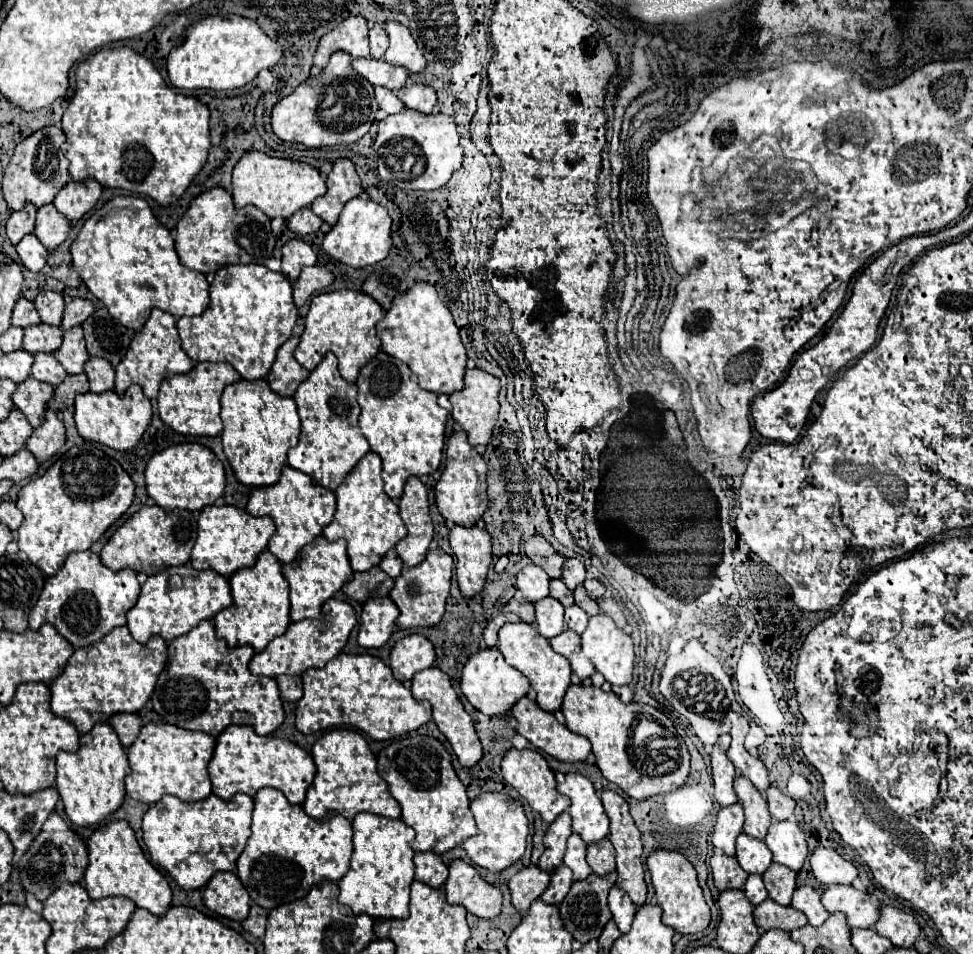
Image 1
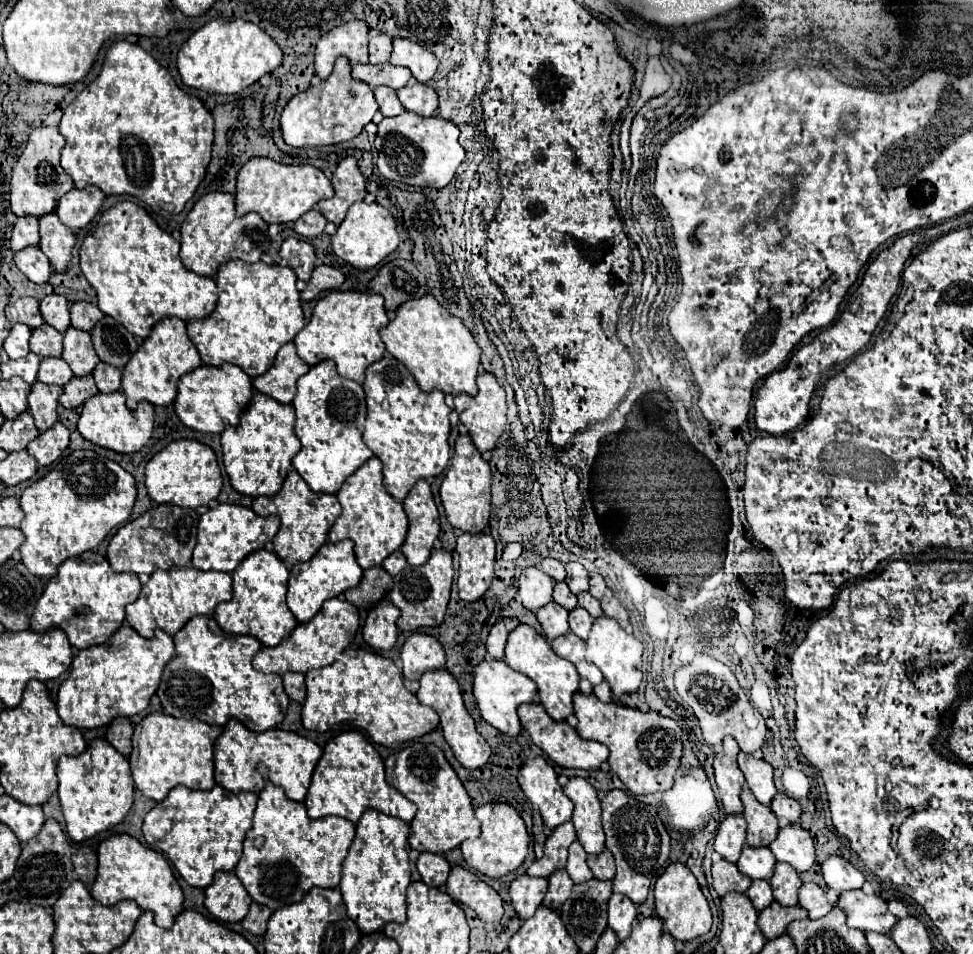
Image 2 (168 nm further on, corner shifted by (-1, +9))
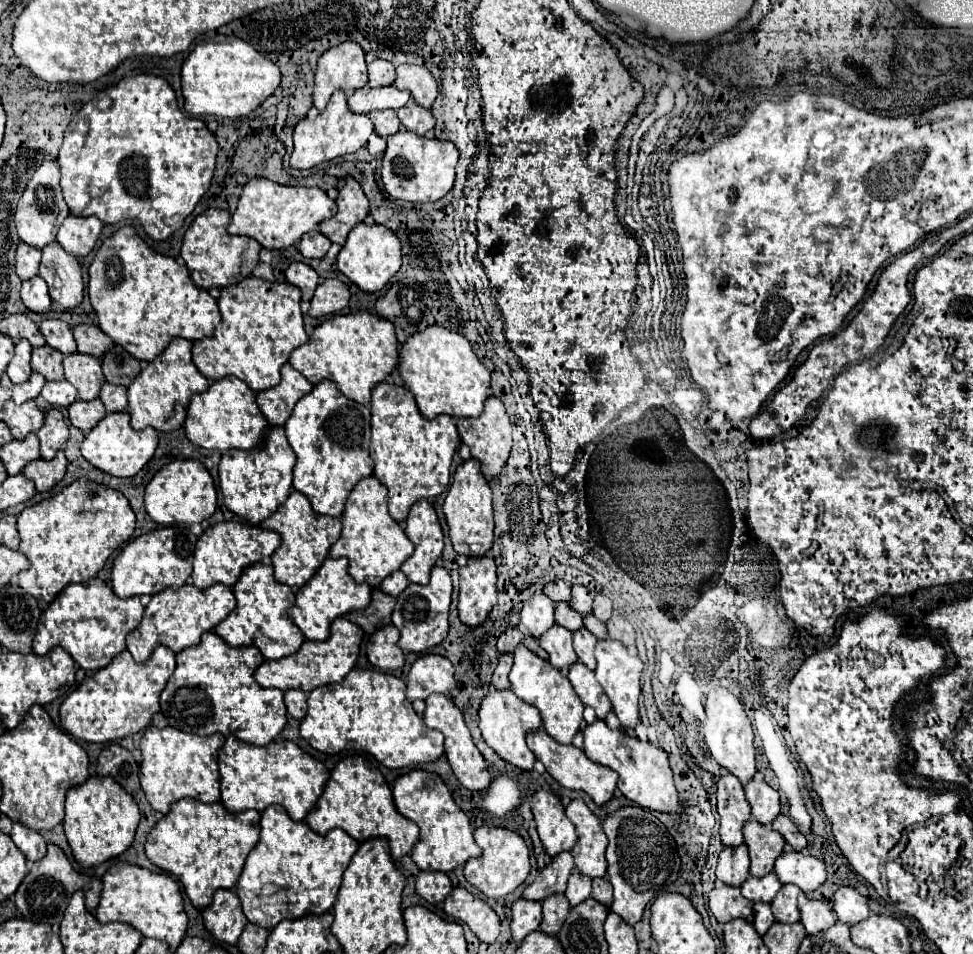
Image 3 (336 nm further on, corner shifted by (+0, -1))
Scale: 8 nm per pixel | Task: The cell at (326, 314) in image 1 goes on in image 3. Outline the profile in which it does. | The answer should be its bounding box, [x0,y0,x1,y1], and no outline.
[289,311,397,405]

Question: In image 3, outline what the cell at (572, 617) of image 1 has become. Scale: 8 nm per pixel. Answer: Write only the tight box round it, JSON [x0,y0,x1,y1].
[573,629,597,669]

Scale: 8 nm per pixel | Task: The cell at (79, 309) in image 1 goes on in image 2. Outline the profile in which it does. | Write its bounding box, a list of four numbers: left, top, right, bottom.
[70,301,104,333]

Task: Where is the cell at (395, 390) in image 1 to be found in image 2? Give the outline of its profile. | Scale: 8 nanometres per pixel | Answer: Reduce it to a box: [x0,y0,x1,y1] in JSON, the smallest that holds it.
[364,353,452,501]

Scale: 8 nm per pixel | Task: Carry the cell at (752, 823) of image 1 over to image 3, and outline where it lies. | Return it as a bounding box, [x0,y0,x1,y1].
[743,819,785,877]

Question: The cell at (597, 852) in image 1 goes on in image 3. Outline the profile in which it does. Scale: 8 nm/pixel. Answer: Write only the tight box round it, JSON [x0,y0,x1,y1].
[591,877,613,905]

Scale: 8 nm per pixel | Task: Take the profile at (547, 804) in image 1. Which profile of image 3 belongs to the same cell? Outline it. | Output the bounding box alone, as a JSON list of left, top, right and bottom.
[531,789,575,857]

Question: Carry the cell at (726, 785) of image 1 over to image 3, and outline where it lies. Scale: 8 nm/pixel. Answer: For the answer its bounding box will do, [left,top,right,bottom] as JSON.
[717,773,751,845]

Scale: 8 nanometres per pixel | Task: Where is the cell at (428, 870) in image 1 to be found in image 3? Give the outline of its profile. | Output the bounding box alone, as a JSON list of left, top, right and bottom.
[415,871,453,905]

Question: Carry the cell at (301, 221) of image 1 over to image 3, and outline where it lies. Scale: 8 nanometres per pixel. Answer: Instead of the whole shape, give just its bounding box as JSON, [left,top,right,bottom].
[299,231,331,259]

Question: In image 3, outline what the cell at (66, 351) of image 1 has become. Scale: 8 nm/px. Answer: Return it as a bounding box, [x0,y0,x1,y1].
[63,353,105,401]

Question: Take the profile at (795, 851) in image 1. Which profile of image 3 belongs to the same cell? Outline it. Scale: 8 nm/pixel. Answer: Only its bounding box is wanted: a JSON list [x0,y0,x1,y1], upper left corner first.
[775,851,825,893]

